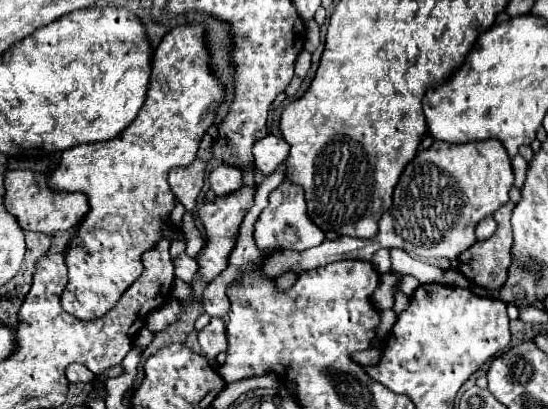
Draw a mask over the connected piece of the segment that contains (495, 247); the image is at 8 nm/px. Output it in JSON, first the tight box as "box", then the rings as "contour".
{"box":[458,201,514,291],"contour":[[[512,201],[502,205],[502,209],[498,209],[498,213],[494,213],[494,219],[498,223],[496,233],[490,239],[486,239],[486,241],[476,241],[470,249],[466,249],[466,253],[462,253],[458,257],[458,271],[468,281],[472,281],[478,287],[496,291],[496,289],[502,289],[504,283],[506,283],[508,267],[510,267],[510,249],[512,249],[512,241],[514,241],[512,227],[510,227],[510,213],[512,213],[512,209],[514,209]]]}

